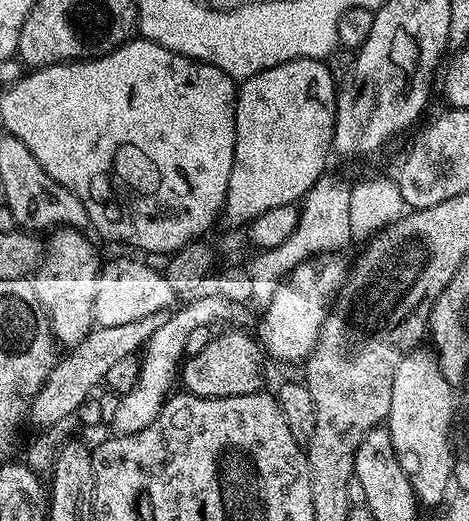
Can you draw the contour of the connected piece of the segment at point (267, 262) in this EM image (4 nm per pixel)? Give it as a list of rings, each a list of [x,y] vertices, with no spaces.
[[[330,174],[319,177],[318,182],[310,188],[301,202],[298,225],[293,234],[281,246],[260,251],[251,264],[248,263],[250,281],[254,283],[254,292],[251,295],[254,303],[259,302],[261,306],[269,304],[277,286],[297,265],[316,256],[342,251],[343,247],[352,243],[349,230],[351,189],[349,184],[346,185]]]

